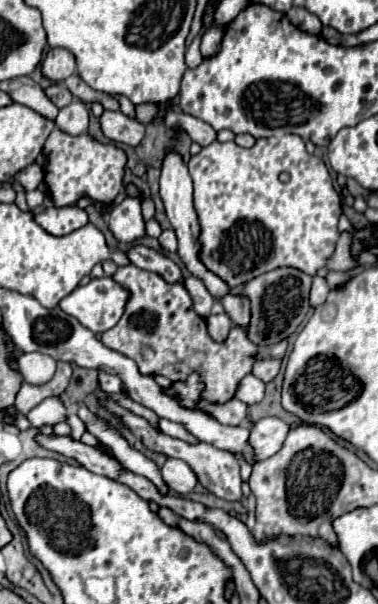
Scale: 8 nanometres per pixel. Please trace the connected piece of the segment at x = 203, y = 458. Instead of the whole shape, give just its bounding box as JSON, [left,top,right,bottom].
[100,396,242,502]

